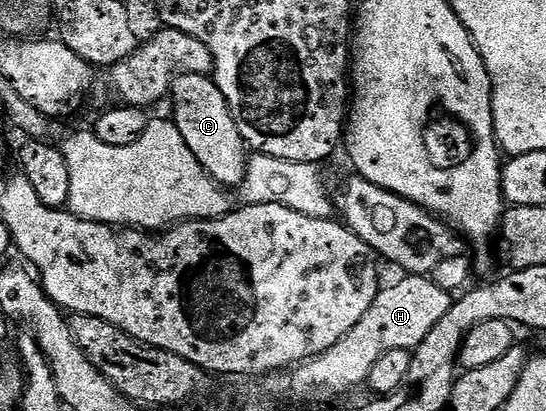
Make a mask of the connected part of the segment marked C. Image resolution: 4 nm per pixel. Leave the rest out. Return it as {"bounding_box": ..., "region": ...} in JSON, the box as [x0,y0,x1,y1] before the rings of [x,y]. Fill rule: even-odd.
{"bounding_box":[169,74,248,188],"region":[[[178,74],[173,79],[169,97],[174,98],[174,126],[184,136],[184,144],[192,148],[192,156],[206,173],[223,188],[231,188],[246,182],[248,147],[236,128],[236,120],[230,111],[224,92],[213,77],[204,74]]]}

